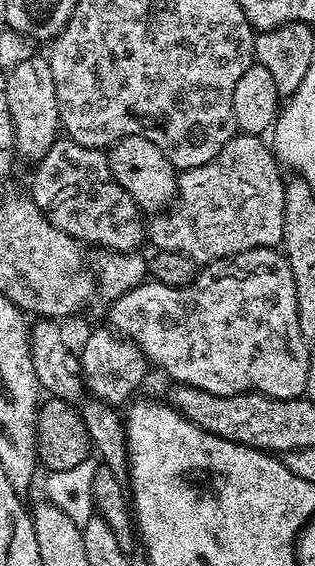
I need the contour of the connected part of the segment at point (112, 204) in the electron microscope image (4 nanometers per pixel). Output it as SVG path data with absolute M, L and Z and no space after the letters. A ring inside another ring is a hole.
M59 138L34 168L29 195L53 227L84 245L101 244L101 248L109 252L139 252L142 249L145 244L144 213L139 211L135 199L120 186L117 178L113 178L107 157L100 149L86 148L72 140Z

